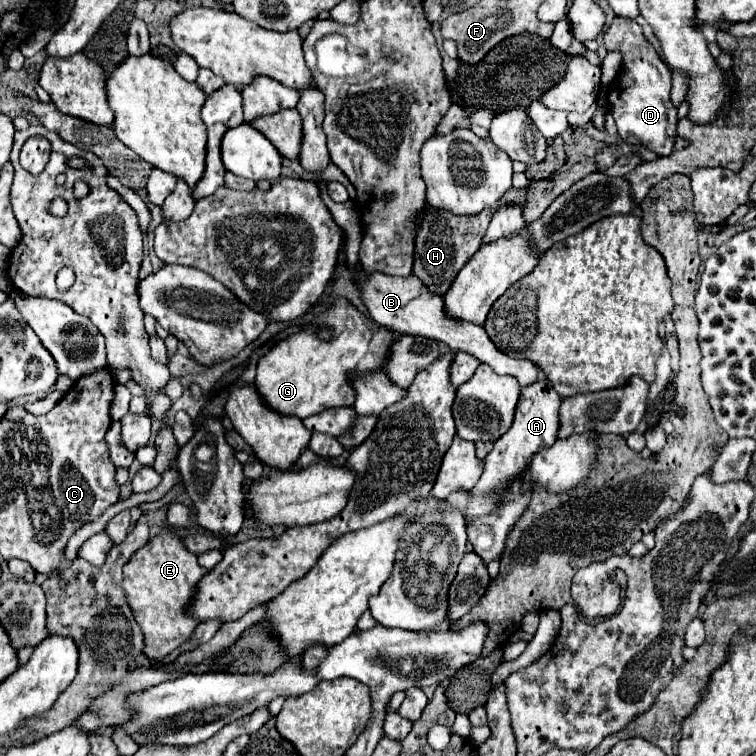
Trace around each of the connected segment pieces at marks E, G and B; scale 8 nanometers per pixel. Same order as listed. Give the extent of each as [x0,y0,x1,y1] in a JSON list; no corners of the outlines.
[[123,530,207,662],[253,300,395,420],[357,272,539,386]]

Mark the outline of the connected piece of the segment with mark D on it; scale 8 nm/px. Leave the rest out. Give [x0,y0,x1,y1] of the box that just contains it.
[603,18,677,156]

